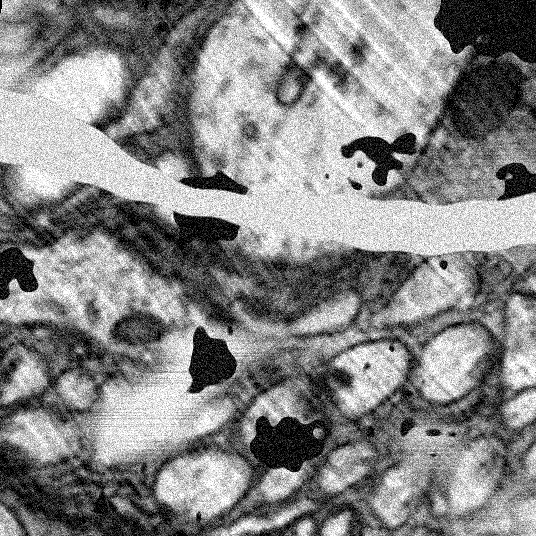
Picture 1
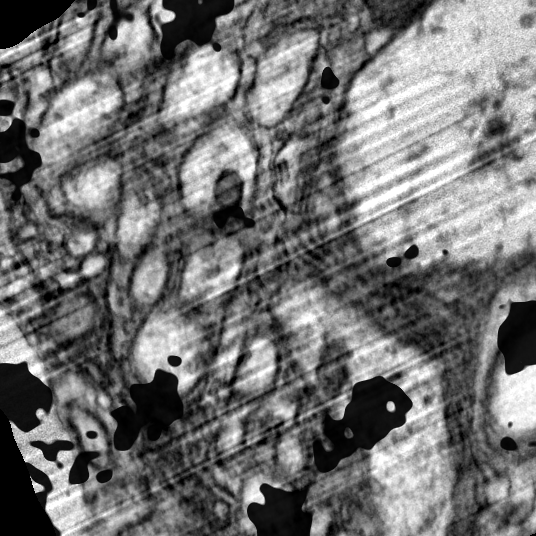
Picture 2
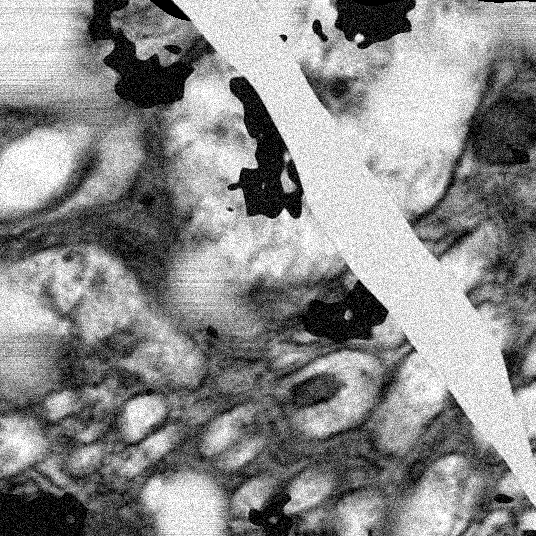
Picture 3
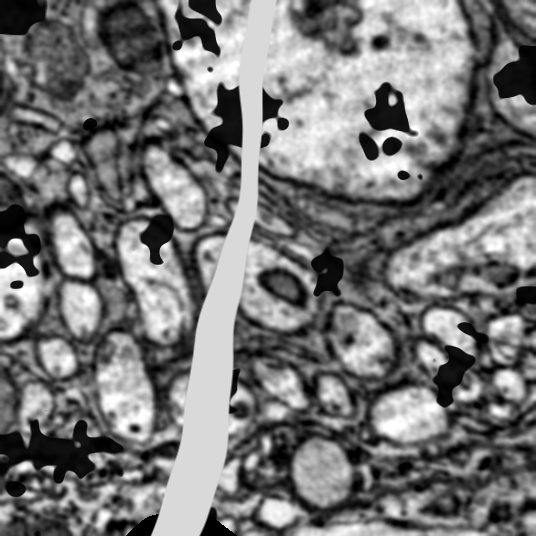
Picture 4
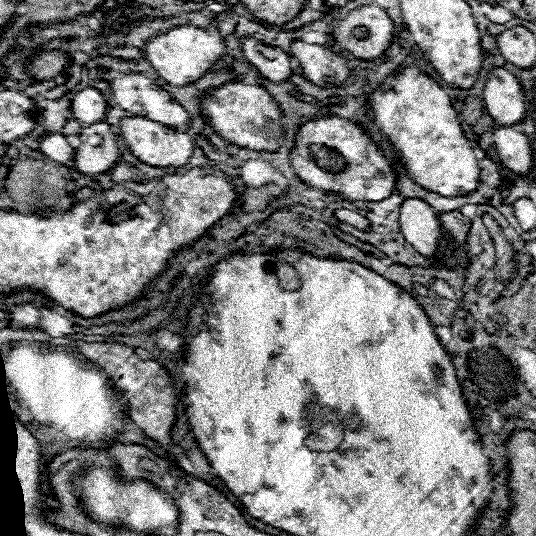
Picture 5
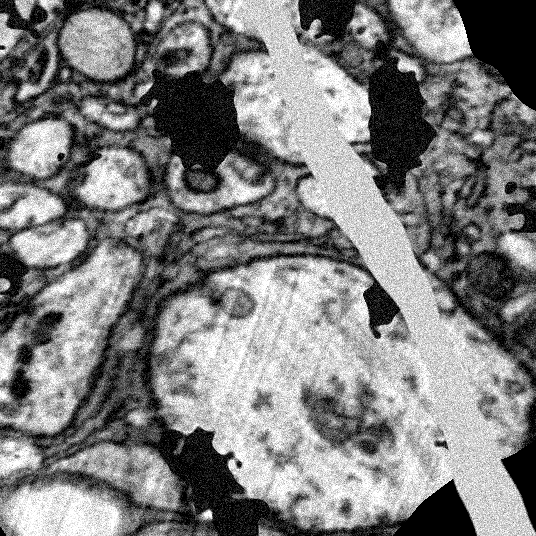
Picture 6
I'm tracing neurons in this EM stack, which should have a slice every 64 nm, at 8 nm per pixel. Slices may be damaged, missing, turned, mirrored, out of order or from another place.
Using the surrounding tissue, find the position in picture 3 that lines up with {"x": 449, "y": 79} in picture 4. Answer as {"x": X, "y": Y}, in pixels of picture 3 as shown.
{"x": 178, "y": 164}

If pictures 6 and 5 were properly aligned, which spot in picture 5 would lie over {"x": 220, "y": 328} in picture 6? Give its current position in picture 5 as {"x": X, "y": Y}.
{"x": 260, "y": 294}

